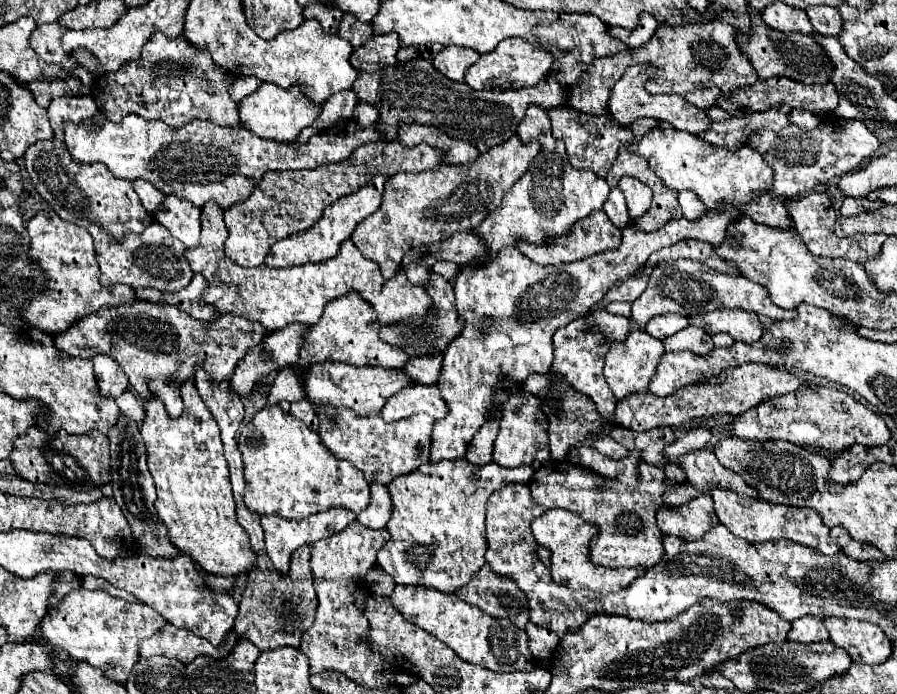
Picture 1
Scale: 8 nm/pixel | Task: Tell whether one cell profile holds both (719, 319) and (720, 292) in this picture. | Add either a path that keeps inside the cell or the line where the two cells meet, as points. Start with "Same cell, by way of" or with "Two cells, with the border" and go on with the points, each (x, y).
Two cells, with the border (689, 319), (694, 316), (701, 316), (702, 314), (713, 312), (717, 309), (747, 310), (751, 313), (758, 315)

